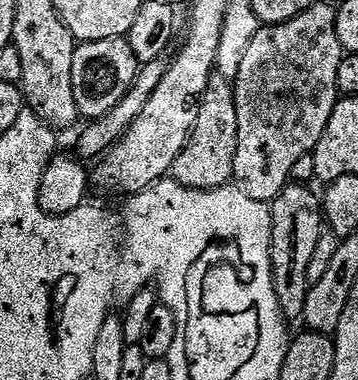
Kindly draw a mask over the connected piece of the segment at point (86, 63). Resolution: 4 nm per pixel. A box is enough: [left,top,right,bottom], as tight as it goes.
[73,39,141,119]

